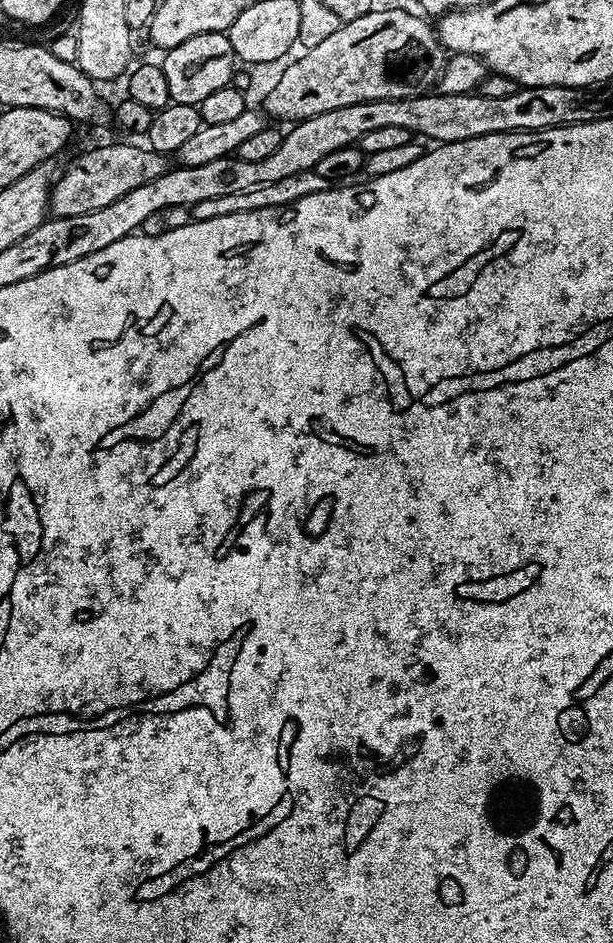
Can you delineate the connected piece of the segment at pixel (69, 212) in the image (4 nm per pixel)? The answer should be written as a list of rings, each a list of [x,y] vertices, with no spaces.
[[[104,144],[101,148],[92,148],[89,152],[84,152],[68,169],[61,171],[57,175],[56,183],[52,186],[52,193],[48,199],[48,207],[52,216],[77,216],[78,214],[94,214],[94,210],[102,210],[102,206],[110,206],[110,202],[118,202],[118,198],[122,198],[122,194],[130,194],[130,190],[138,190],[138,186],[142,186],[145,182],[154,182],[154,178],[158,178],[163,172],[168,171],[170,160],[167,155],[160,152],[153,152],[150,147],[142,146],[139,148],[136,144]]]

